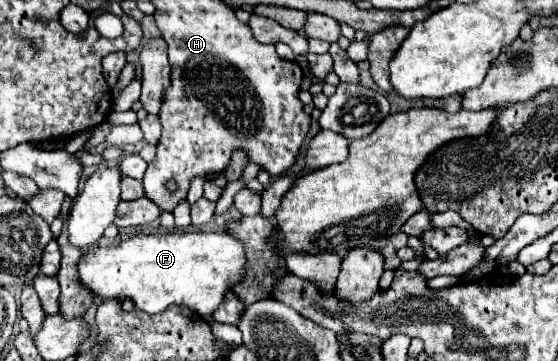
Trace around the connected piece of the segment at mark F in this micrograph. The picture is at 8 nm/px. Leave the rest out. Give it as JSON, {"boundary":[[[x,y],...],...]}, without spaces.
{"boundary":[[[154,233],[138,235],[122,243],[108,243],[96,249],[90,249],[78,261],[78,279],[94,295],[106,299],[130,299],[138,309],[146,313],[160,313],[168,305],[186,305],[198,315],[210,315],[224,299],[226,291],[232,291],[232,285],[242,279],[246,267],[244,247],[228,233]]]}

